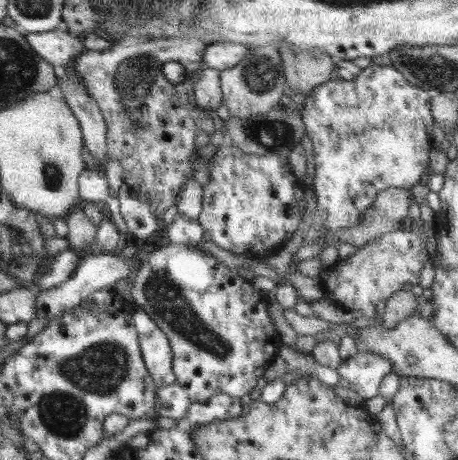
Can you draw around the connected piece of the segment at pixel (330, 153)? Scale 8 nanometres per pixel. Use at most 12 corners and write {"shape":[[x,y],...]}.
{"shape":[[393,66],[300,112],[318,219],[361,224],[430,163],[431,95]]}

